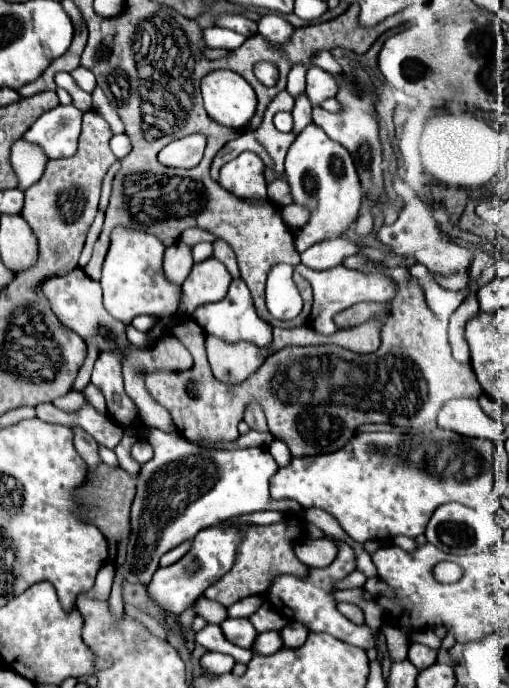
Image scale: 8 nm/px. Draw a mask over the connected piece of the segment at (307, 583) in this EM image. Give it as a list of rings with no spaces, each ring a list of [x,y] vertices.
[[[342,543],[340,553],[330,563],[330,567],[308,569],[306,577],[278,575],[276,579],[272,579],[266,597],[274,605],[276,611],[280,611],[282,615],[288,615],[294,621],[304,623],[310,631],[324,631],[324,633],[330,633],[336,639],[342,639],[350,645],[356,645],[356,647],[362,647],[362,649],[372,649],[374,647],[374,637],[372,637],[370,627],[368,625],[358,627],[352,621],[348,621],[344,615],[340,615],[340,611],[336,611],[336,599],[334,599],[336,587],[334,585],[338,581],[342,581],[344,577],[348,577],[354,569],[356,569],[356,553],[350,545]]]

